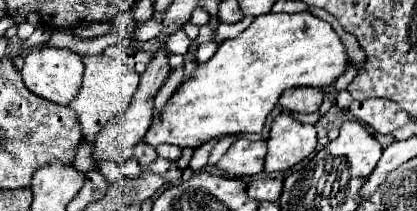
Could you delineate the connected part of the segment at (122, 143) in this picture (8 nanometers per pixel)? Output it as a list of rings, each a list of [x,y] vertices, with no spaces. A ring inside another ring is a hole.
[[[160,49],[154,53],[154,59],[150,61],[148,69],[140,75],[140,87],[132,99],[132,105],[128,107],[128,111],[124,111],[122,115],[116,115],[108,125],[104,125],[104,129],[100,131],[100,135],[94,141],[94,151],[92,151],[92,159],[94,159],[94,167],[98,167],[100,161],[114,161],[118,165],[124,165],[128,159],[134,157],[134,145],[144,137],[144,133],[148,131],[150,123],[152,123],[152,109],[154,109],[154,97],[160,89],[160,85],[166,81],[168,73],[170,73],[170,65],[168,65],[168,51]]]

